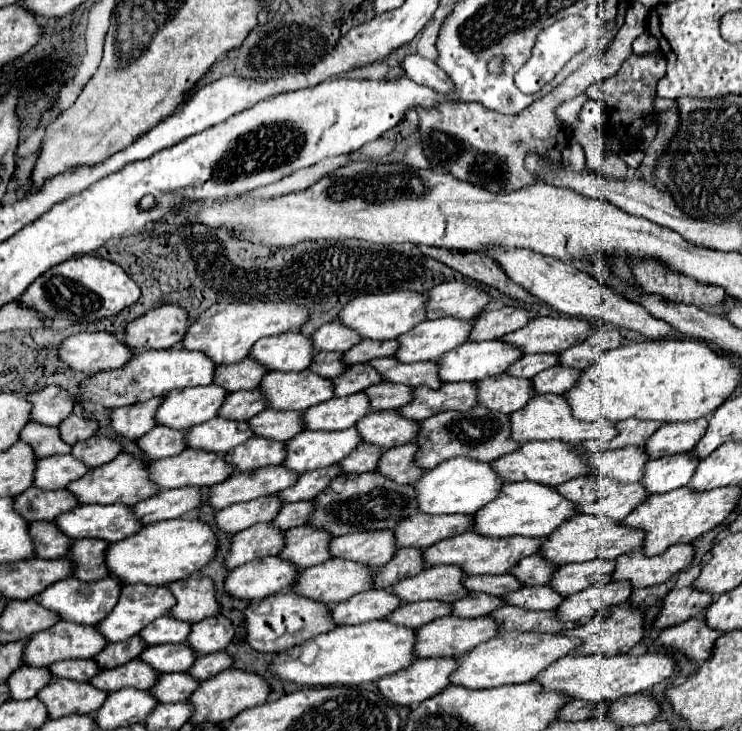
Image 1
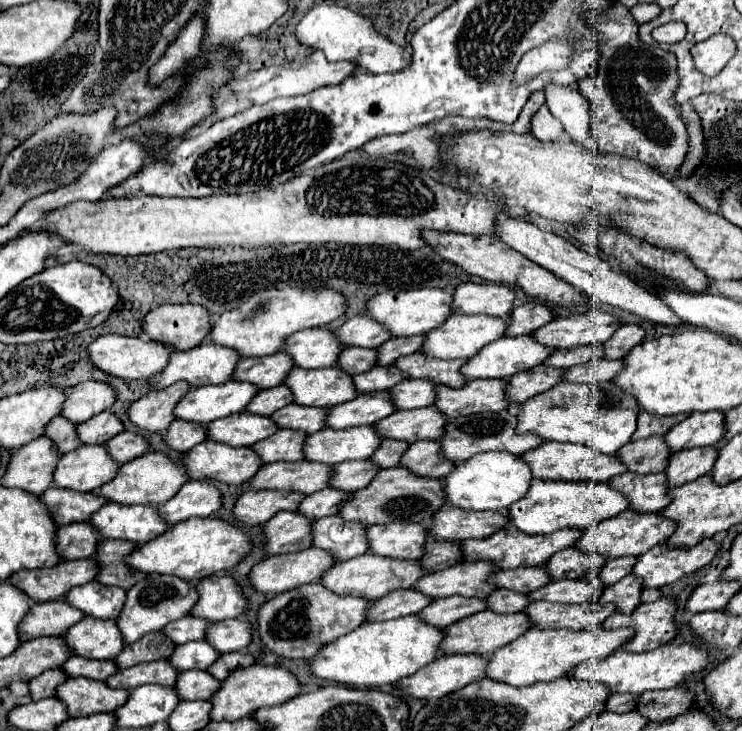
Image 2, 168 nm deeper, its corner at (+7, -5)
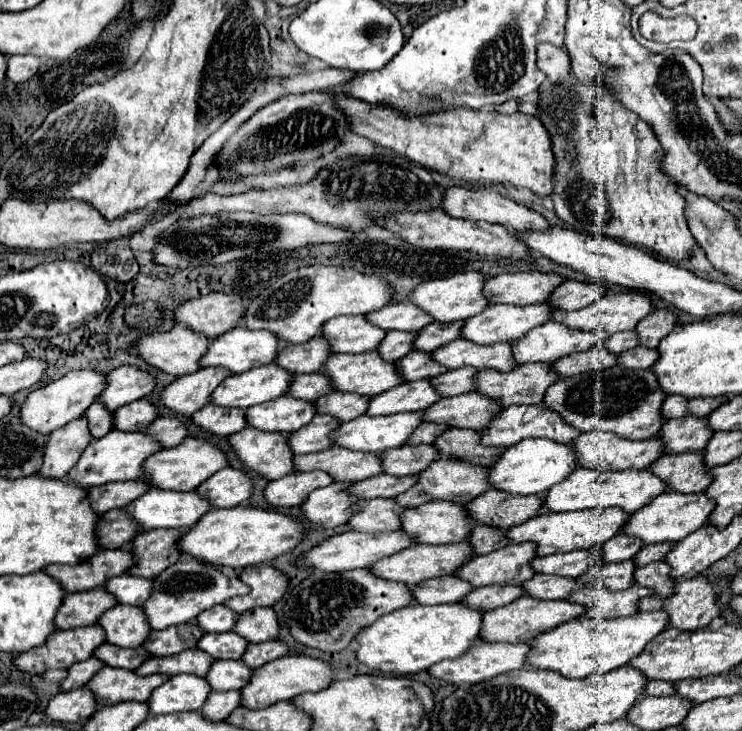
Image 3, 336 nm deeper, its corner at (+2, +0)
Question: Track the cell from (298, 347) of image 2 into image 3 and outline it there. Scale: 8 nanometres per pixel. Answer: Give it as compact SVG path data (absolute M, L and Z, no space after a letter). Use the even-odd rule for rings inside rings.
M346 315L336 317L324 323L322 337L328 339L332 353L364 353L378 347L386 331L380 327L372 327L364 315Z

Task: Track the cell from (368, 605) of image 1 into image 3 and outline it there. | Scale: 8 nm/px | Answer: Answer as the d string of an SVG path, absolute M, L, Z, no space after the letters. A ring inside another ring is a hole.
M450 575L428 579L424 583L414 585L410 591L414 601L420 605L442 605L442 603L458 603L468 591L472 591L472 585Z

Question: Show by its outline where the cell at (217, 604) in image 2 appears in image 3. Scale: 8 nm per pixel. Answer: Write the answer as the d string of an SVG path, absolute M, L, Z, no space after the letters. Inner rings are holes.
M268 563L264 565L252 565L238 571L240 581L250 587L248 595L232 597L224 607L232 607L236 613L250 611L254 607L270 607L274 605L286 591L288 579L272 569Z

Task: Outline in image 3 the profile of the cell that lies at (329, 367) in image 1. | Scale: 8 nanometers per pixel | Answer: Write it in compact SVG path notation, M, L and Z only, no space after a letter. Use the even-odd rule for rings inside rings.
M388 331L386 337L380 341L380 347L376 349L378 355L382 355L384 361L398 361L400 357L408 355L412 351L412 341L414 333L404 333L404 331Z

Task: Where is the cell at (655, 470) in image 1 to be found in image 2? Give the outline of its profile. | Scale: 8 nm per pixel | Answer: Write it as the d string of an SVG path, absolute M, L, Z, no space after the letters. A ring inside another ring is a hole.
M697 446L697 448L687 448L681 452L675 452L665 470L669 486L675 488L675 486L691 482L703 474L709 474L719 456L719 450L721 450L721 446Z

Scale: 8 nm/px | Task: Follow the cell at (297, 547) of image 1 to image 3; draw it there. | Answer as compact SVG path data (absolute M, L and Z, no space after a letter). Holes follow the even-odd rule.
M392 499L360 501L358 511L348 519L348 525L360 533L390 533L400 529L400 513L404 509Z

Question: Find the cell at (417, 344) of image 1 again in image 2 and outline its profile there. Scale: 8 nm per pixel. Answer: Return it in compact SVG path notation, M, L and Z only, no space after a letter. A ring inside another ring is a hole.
M453 314L447 324L435 328L435 332L427 334L427 340L421 348L421 352L431 352L431 356L441 358L441 360L453 360L453 358L471 358L475 356L483 346L499 340L505 336L507 330L507 320L487 316L487 314L475 314L475 316L463 316L463 314Z

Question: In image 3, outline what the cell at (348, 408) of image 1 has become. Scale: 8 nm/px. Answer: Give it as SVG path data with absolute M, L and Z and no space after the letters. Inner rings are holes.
M428 379L422 381L410 381L402 383L398 387L392 387L376 397L370 399L366 415L392 415L392 413L404 413L404 411L422 411L430 407L434 401L438 401L440 395L432 389Z

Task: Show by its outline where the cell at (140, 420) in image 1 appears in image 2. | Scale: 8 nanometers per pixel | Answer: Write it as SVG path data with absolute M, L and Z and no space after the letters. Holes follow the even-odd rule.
M179 382L161 390L151 390L129 408L129 418L135 426L149 432L163 432L175 420L173 408L191 390L191 384Z

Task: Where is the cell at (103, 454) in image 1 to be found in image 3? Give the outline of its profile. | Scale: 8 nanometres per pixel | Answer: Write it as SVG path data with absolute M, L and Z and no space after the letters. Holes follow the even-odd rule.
M158 417L152 425L146 427L144 433L148 433L148 437L156 439L160 447L174 447L180 441L184 441L188 435L186 425L174 417Z

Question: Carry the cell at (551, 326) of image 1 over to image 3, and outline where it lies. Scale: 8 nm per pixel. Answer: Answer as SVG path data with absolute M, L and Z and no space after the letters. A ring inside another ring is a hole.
M636 291L606 293L602 299L590 303L584 309L564 313L562 323L568 329L578 331L608 331L608 335L618 331L634 329L640 319L652 311L652 303L646 295Z

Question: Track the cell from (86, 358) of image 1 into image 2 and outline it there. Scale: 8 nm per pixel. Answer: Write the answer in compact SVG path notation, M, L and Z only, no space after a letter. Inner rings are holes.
M107 334L99 336L89 348L91 362L99 366L103 372L109 372L119 378L153 378L163 372L163 368L169 364L171 354L175 352L173 346L169 344L159 344L155 340L141 340L141 338L125 338L117 334Z

